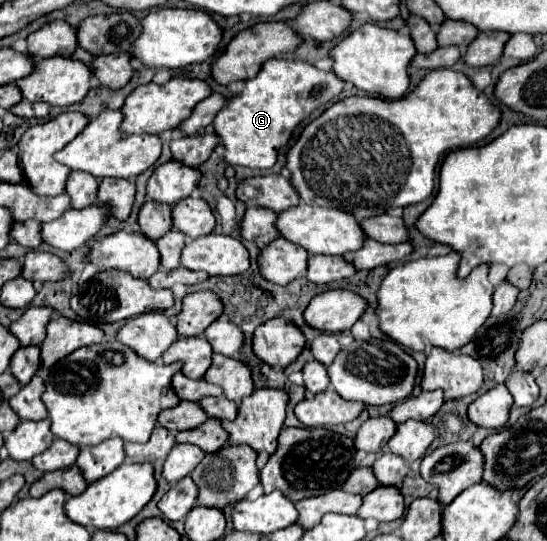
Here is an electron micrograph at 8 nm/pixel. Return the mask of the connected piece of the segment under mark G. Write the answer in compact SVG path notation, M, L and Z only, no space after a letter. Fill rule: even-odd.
M271 58L261 72L245 82L239 96L233 96L215 116L215 132L225 144L225 162L247 168L269 170L277 162L277 152L289 144L293 130L309 118L315 108L327 106L345 90L345 80L299 60Z

